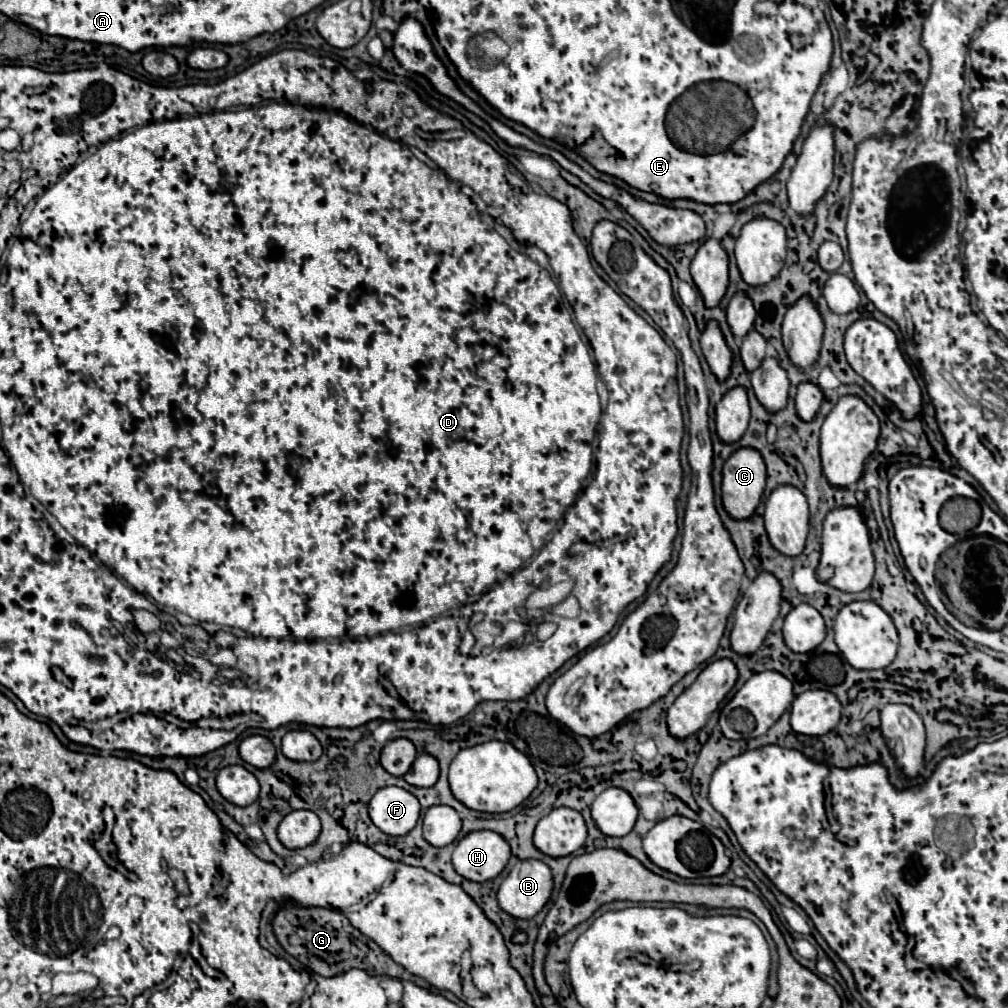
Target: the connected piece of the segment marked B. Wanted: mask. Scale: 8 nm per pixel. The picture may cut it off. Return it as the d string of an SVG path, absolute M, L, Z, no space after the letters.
M519 860L501 882L499 906L515 918L533 918L550 901L553 890L551 868L541 860Z

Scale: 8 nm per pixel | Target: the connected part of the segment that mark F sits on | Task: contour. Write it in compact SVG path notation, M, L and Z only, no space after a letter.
M399 786L379 788L369 802L369 816L373 824L391 836L403 836L413 830L419 814L419 800Z

